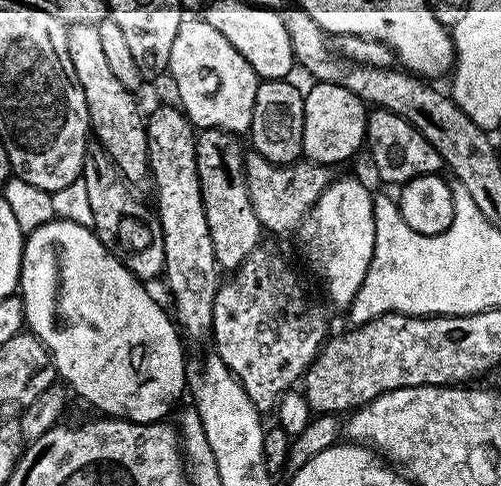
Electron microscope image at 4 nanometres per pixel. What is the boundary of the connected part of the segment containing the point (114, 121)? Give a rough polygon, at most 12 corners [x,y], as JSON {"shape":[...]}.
{"shape":[[97,26],[66,31],[90,129],[123,178],[150,178],[147,119]]}

